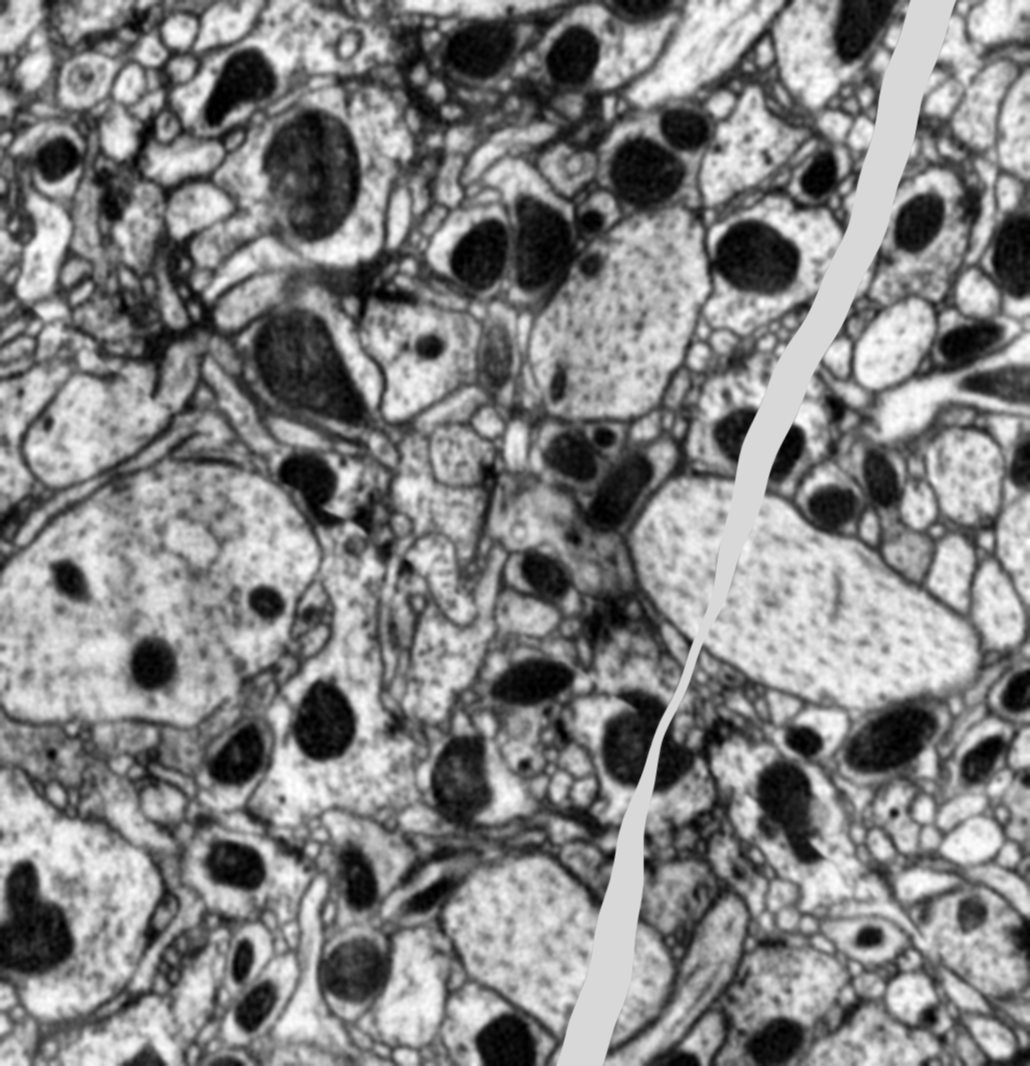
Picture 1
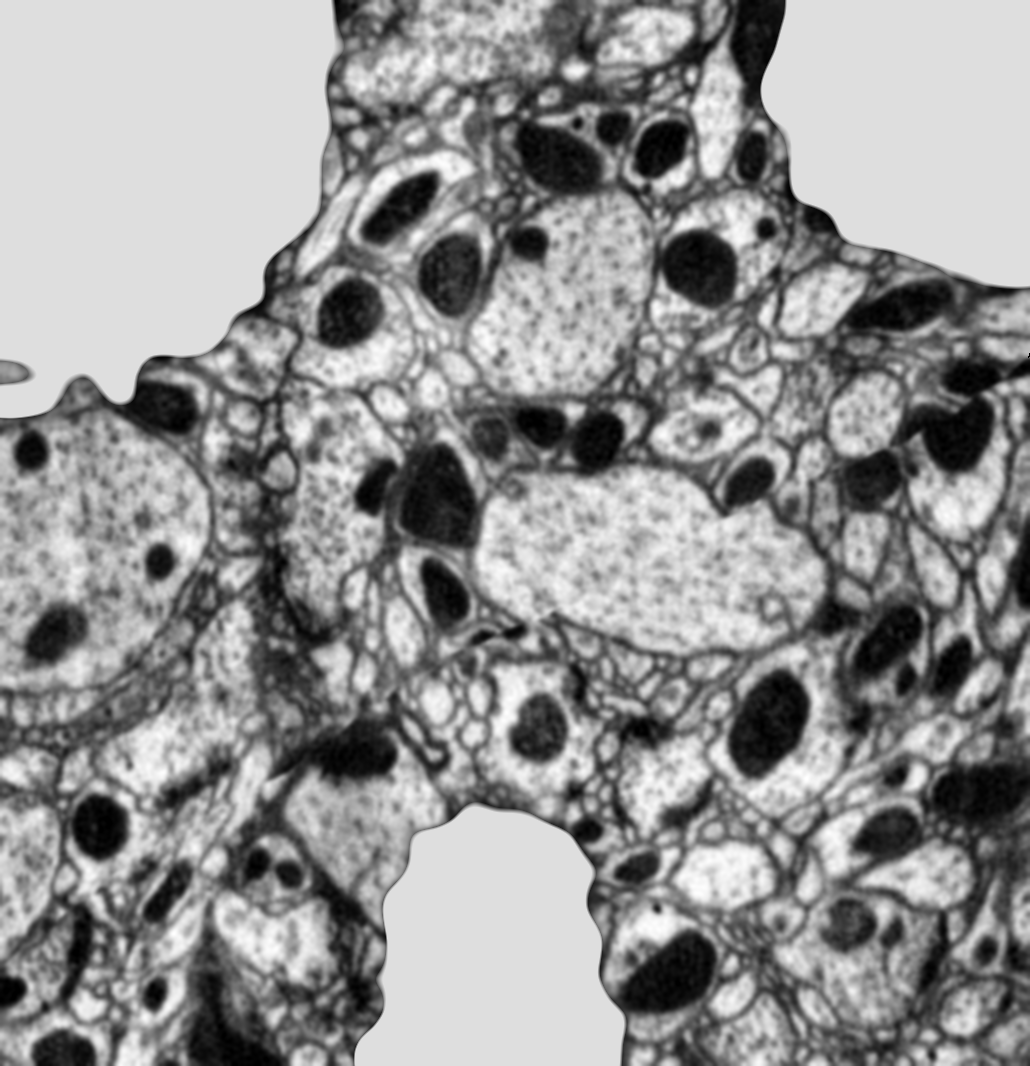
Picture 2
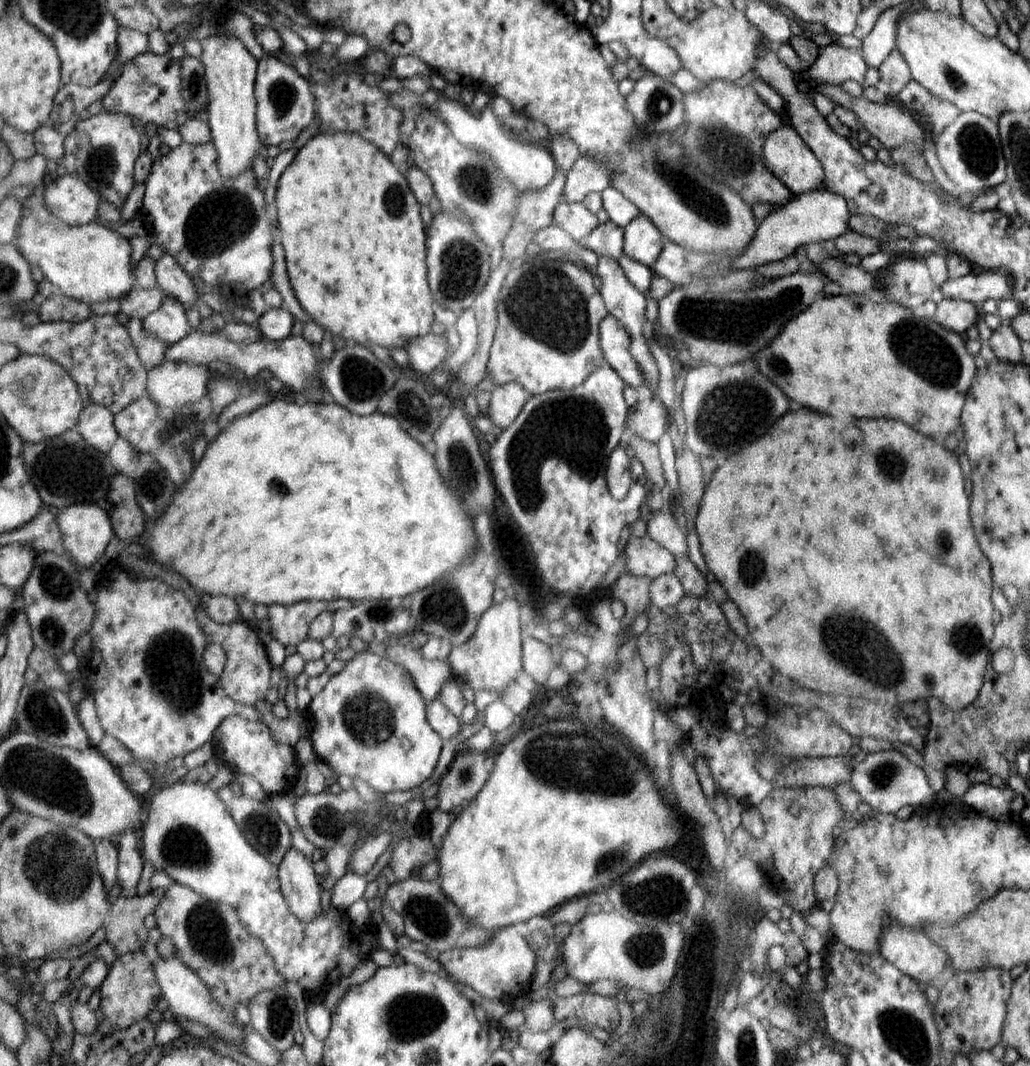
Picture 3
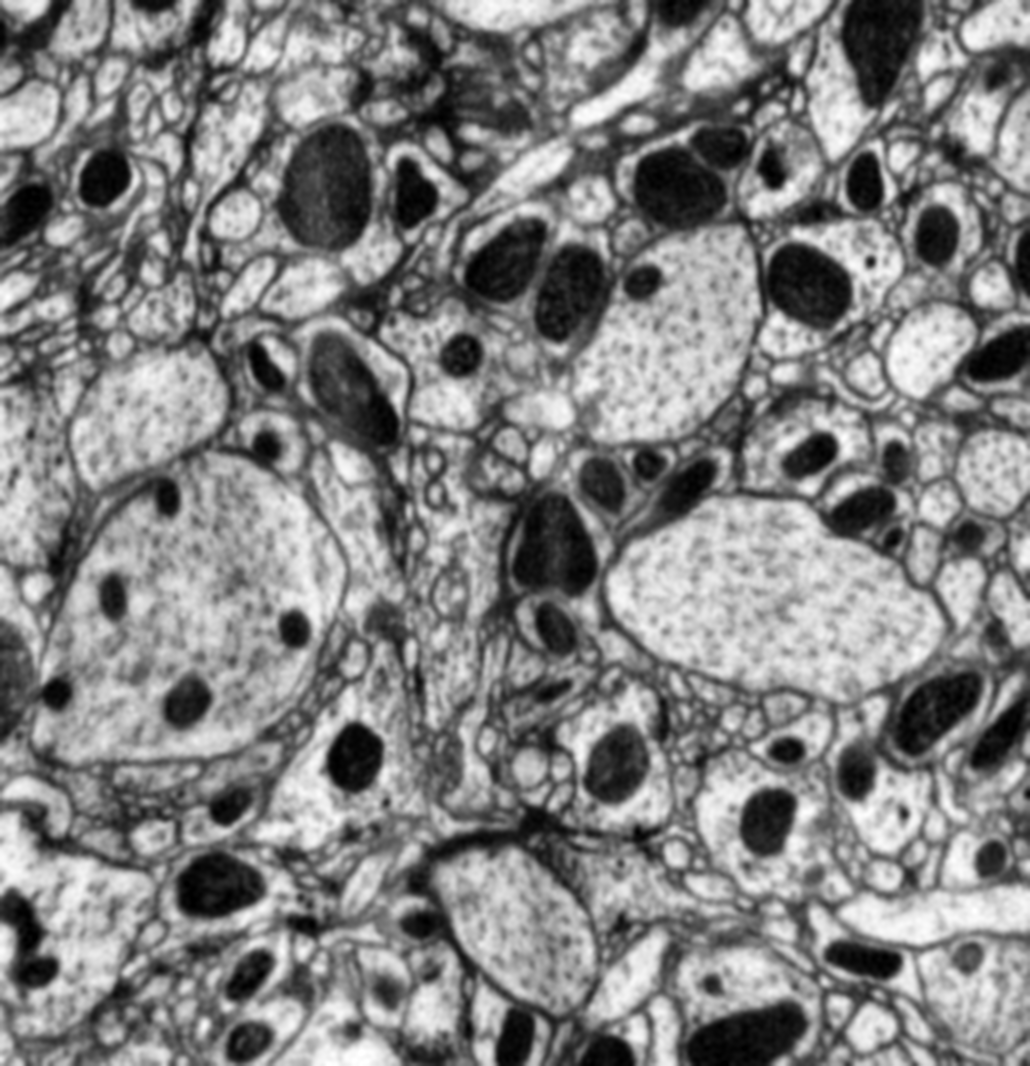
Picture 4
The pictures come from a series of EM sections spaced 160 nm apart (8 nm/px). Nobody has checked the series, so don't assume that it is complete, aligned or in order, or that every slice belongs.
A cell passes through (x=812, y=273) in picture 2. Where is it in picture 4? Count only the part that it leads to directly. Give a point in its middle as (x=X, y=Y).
(x=925, y=355)

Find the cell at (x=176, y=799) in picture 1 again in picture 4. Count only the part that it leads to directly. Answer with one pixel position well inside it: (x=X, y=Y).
(x=154, y=837)

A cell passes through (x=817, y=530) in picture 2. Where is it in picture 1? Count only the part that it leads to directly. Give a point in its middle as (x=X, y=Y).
(x=906, y=552)

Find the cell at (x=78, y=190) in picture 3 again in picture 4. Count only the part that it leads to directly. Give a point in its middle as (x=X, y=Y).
(x=991, y=288)

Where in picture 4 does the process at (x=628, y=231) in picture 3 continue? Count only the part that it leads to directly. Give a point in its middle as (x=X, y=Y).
(x=327, y=193)

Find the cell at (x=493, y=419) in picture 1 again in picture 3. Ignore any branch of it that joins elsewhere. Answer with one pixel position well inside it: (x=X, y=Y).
(x=505, y=400)

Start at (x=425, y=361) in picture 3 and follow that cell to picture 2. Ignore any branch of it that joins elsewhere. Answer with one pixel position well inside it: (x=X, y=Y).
(x=463, y=373)

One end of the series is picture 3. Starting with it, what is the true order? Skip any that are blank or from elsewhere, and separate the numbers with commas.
3, 2, 4, 1

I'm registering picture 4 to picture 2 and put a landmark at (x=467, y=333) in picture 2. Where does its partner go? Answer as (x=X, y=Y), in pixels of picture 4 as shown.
(x=580, y=371)

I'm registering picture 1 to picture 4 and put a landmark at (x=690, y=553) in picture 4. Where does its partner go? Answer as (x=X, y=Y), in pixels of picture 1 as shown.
(x=668, y=522)

